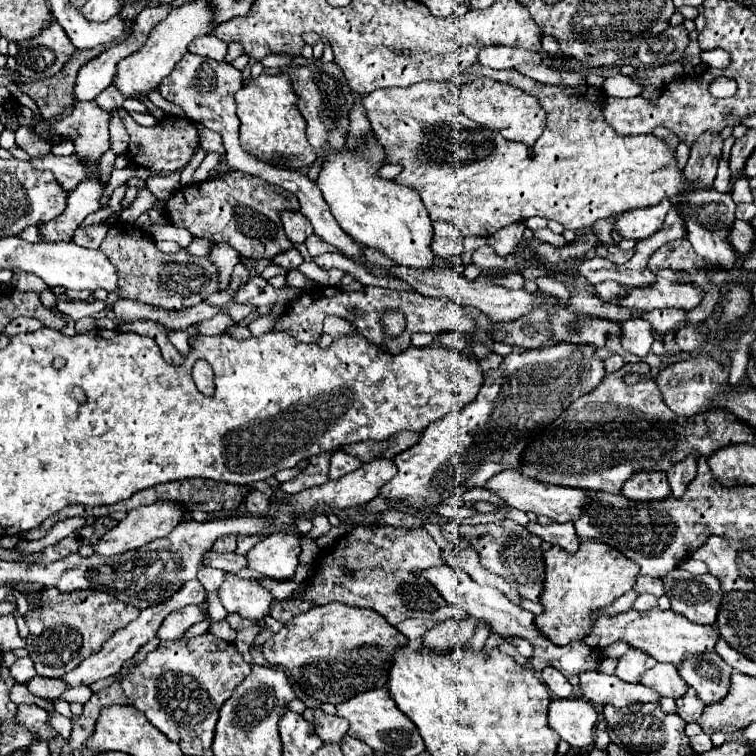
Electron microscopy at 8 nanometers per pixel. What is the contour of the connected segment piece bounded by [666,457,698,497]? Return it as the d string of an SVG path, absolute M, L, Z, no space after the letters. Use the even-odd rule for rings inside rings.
M684 459L680 463L676 463L676 467L672 467L672 471L668 471L668 481L670 481L670 487L672 487L672 493L674 497L680 497L684 495L688 483L696 477L696 459Z

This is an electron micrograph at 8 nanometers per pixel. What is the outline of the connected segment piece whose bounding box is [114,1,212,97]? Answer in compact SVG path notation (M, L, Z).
M188 1L180 7L176 7L176 11L172 11L172 15L168 15L168 19L164 19L164 23L158 23L150 31L148 41L144 43L144 47L140 51L132 53L130 57L126 57L118 63L118 75L114 79L114 85L130 97L136 97L138 93L146 95L148 91L156 89L160 85L162 77L166 77L174 69L174 65L186 53L188 43L200 35L208 35L210 31L212 31L210 1Z

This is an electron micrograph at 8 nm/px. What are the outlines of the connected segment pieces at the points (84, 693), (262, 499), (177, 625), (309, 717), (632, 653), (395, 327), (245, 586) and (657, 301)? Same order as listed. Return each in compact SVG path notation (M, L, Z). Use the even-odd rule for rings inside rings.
M80 685L66 690L59 698L69 703L85 704L91 698L92 691L89 686Z
M252 489L250 495L246 497L246 509L252 515L266 515L268 509L270 509L270 501L268 501L268 497L264 493Z
M188 605L180 611L174 611L166 617L166 621L160 625L157 635L160 641L172 641L182 637L192 625L206 621L208 619L208 611L202 609L200 605Z
M306 709L302 713L302 717L314 725L316 735L324 741L324 743L336 743L340 745L344 741L344 735L348 731L348 721L336 715L328 715L322 709Z
M628 649L626 655L622 655L618 659L616 671L614 675L626 683L636 683L640 679L640 675L648 669L652 669L656 665L656 659L652 659L650 655L646 655L644 651L636 651L636 649Z
M386 311L382 317L382 327L388 337L402 335L402 331L406 327L406 319L404 319L402 311Z
M224 573L224 583L218 595L228 613L238 613L250 621L262 621L274 599L258 581L242 579L236 573Z
M658 277L652 287L634 287L628 291L628 295L620 301L620 307L628 307L632 311L640 311L640 315L654 311L654 309L666 309L666 307L678 307L678 309L694 309L702 301L702 293L696 287L690 285L676 285L668 279Z

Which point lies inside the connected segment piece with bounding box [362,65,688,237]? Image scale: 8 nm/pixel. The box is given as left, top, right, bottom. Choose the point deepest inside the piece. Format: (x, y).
(580, 170)

